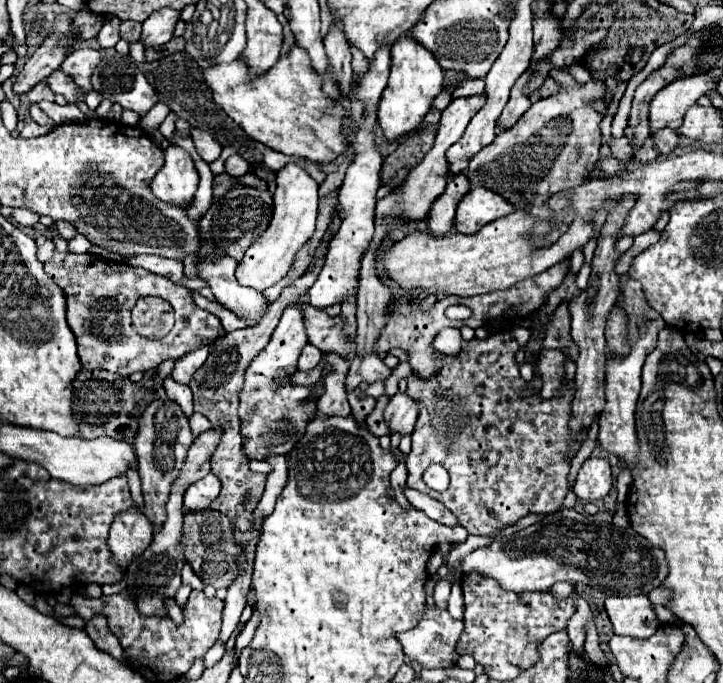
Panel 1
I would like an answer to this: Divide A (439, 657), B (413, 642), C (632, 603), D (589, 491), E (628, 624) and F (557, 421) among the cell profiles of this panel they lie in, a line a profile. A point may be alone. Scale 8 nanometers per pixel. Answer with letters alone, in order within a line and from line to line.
A B
C E
D
F

